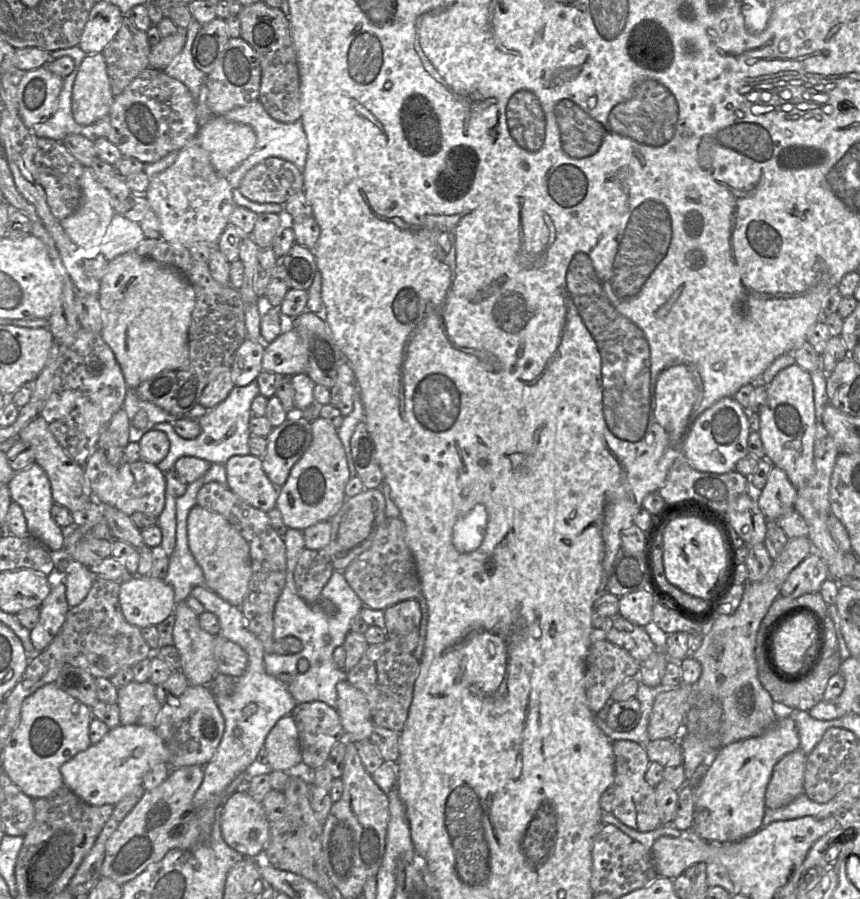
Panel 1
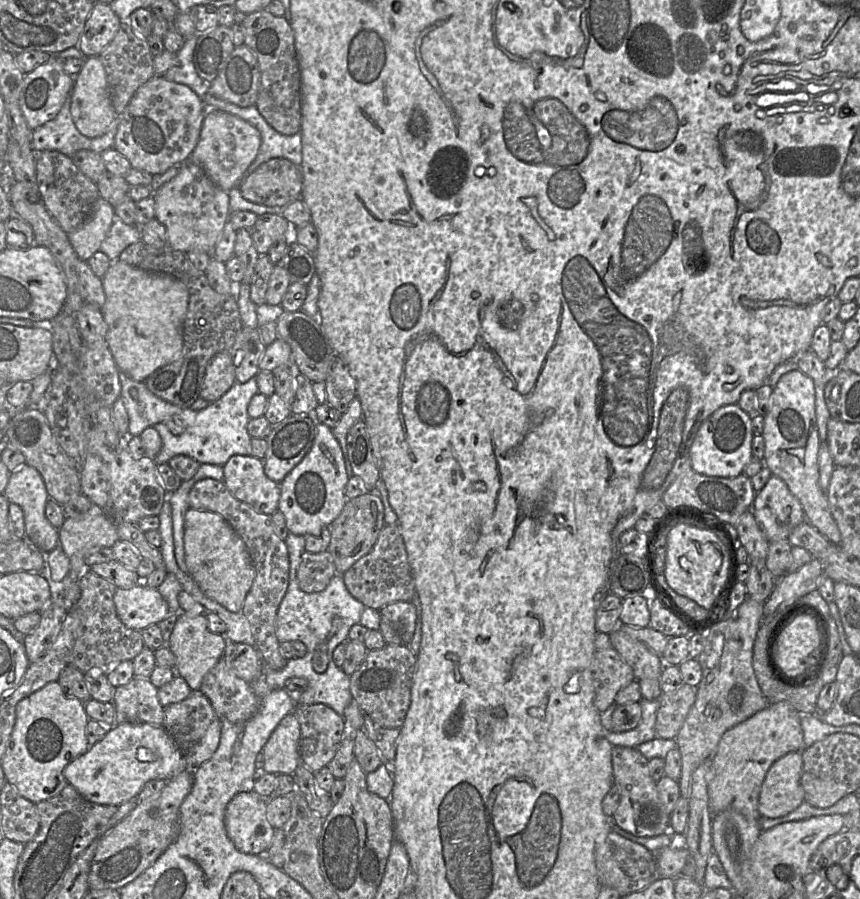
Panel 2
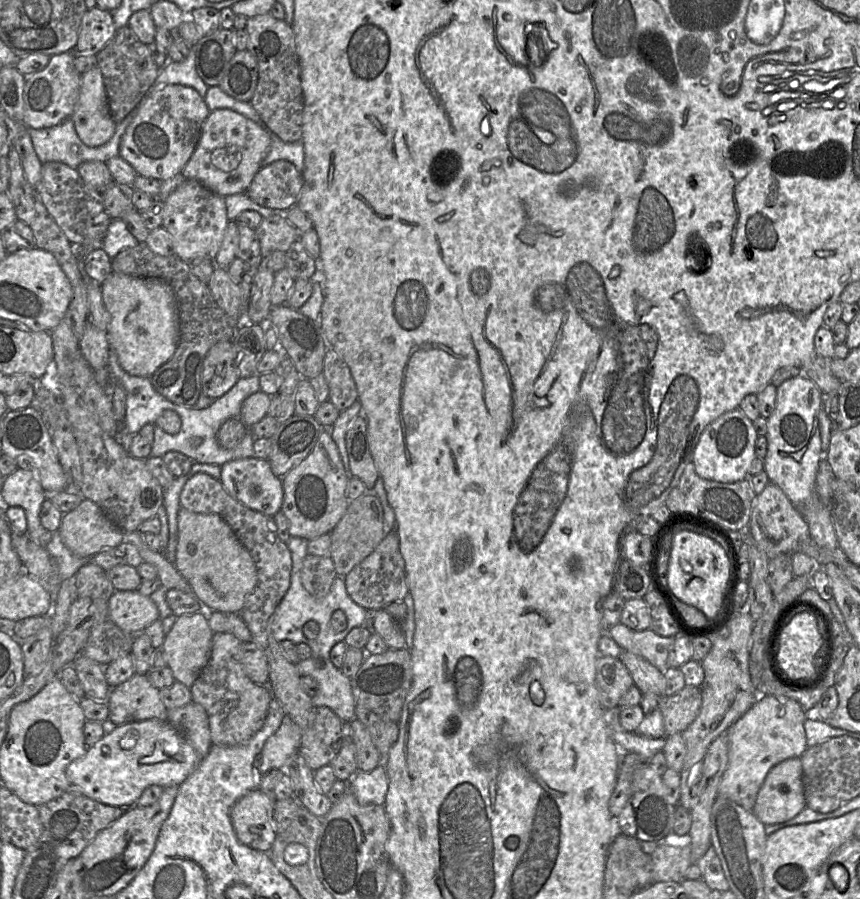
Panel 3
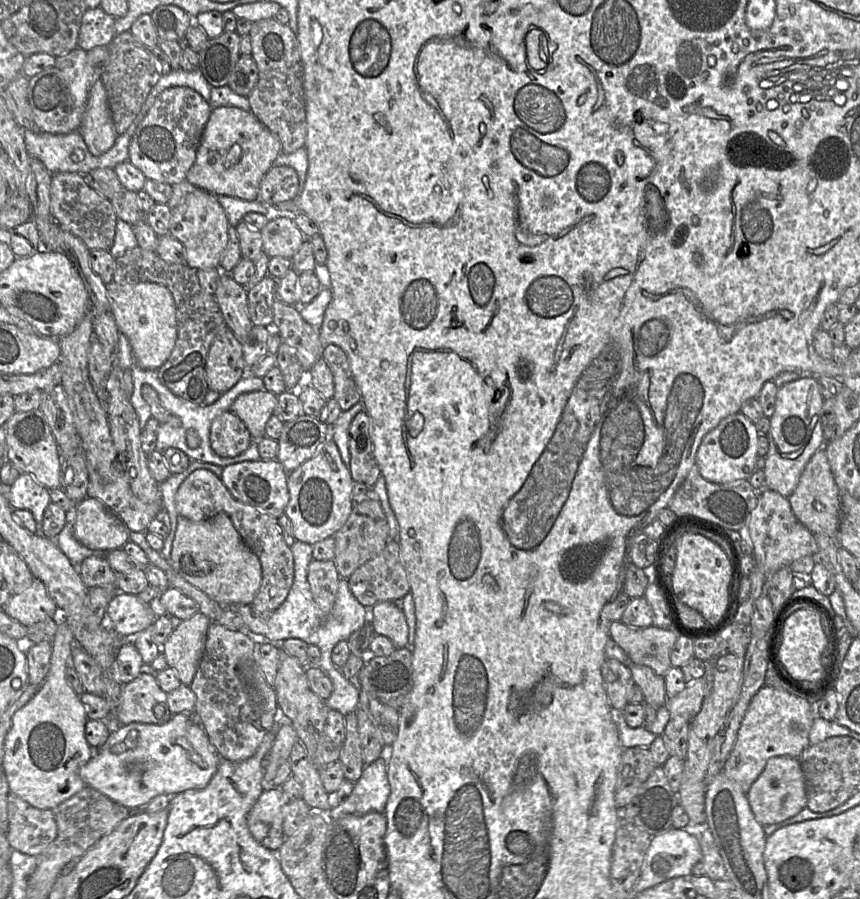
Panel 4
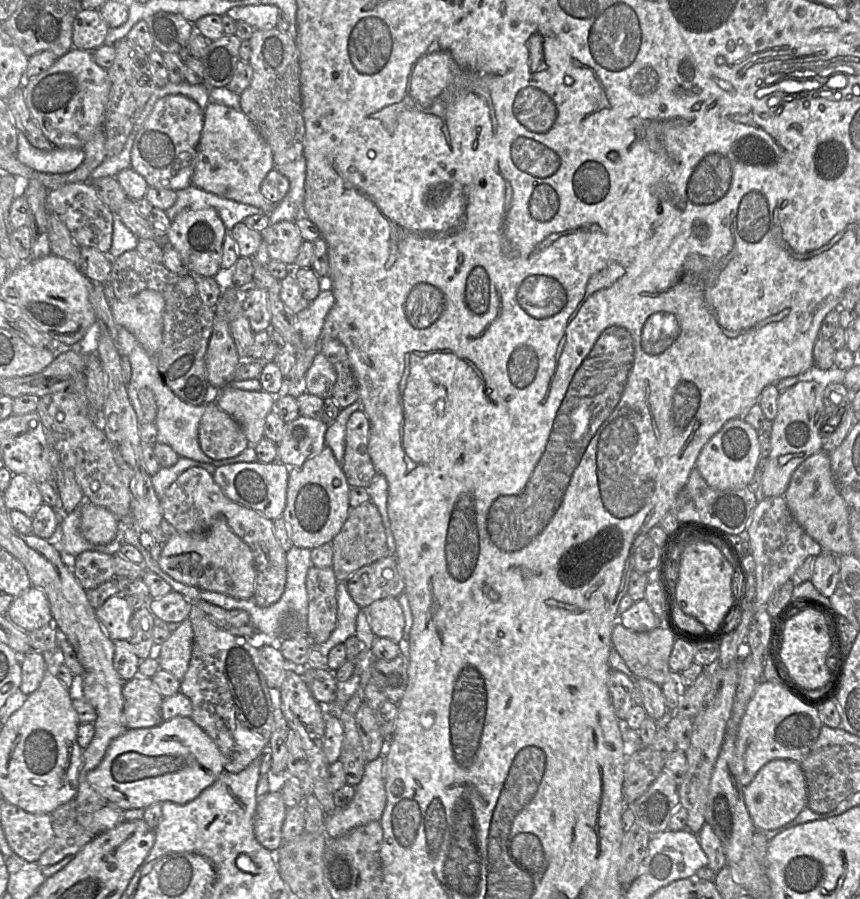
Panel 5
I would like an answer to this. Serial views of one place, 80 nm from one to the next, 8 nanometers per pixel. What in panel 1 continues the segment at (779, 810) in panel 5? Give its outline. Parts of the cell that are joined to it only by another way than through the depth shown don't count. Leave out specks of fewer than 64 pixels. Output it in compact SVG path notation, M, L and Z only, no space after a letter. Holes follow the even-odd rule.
M799 749L783 756L773 768L766 788L765 806L778 809L804 793L807 756Z

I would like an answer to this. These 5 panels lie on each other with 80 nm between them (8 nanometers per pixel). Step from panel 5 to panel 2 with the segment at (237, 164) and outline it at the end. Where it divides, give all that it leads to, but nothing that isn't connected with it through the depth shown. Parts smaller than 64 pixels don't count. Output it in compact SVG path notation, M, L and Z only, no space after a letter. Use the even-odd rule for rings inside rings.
M218 109L205 115L198 143L187 161L201 167L219 188L229 192L239 186L261 146L259 130L242 118Z

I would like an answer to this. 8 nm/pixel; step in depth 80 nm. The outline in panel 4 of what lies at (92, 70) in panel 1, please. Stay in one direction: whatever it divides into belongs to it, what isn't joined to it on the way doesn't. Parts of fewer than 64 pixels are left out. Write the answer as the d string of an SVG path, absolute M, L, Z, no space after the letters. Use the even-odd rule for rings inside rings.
M101 77L97 78L88 92L86 109L78 130L94 156L107 152L115 143L115 132L107 93Z

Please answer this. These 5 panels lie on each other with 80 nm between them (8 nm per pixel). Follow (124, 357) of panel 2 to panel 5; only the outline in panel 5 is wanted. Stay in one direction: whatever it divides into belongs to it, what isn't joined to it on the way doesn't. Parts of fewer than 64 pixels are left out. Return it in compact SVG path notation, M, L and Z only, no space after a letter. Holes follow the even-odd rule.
M146 289L127 301L110 301L114 321L130 331L144 350L157 356L162 344L163 296L154 290Z

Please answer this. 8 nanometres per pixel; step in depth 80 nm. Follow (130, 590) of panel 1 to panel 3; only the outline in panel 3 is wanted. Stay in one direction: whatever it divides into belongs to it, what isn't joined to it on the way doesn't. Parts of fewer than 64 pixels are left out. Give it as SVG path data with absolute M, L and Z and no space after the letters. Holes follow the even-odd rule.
M116 590L109 601L109 614L116 625L132 634L144 632L160 618L155 602L138 590Z

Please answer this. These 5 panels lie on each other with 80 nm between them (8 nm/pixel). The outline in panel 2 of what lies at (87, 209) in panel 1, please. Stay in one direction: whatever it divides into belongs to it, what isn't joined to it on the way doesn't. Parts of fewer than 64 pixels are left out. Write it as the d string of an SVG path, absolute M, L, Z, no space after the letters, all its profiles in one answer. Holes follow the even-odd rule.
M101 196L95 202L90 216L75 231L67 234L78 258L87 261L104 241L114 219L115 208Z

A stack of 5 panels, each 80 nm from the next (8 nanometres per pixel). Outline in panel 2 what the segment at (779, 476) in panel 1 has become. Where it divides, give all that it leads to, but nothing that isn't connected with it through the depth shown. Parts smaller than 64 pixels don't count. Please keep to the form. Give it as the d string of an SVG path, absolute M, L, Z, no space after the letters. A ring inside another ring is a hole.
M775 475L756 492L751 510L768 541L788 539L791 531L806 520L799 500Z

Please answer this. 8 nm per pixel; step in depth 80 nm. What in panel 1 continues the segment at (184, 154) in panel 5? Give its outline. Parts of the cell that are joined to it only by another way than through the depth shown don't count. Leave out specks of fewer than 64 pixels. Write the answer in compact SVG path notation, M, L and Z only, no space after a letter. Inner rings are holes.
M153 67L143 70L120 95L114 97L108 116L110 118L108 140L121 151L124 157L135 158L144 164L157 162L168 153L181 150L188 143L195 142L200 129L196 100L189 89L165 71Z

